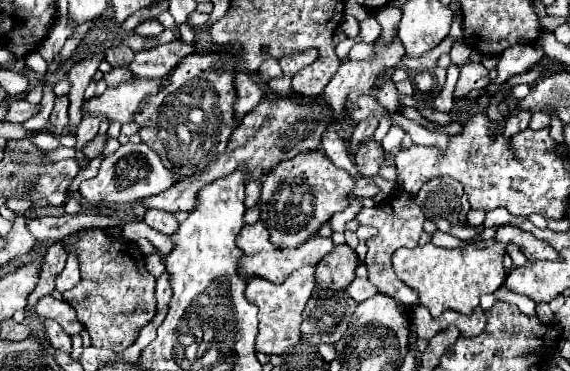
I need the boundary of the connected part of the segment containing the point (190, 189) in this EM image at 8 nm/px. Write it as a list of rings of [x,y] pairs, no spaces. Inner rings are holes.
[[[271,97],[261,101],[251,113],[247,113],[241,123],[235,127],[233,135],[229,137],[229,145],[223,155],[219,155],[211,165],[207,165],[203,171],[197,171],[195,175],[187,179],[179,179],[169,191],[163,191],[159,195],[151,195],[147,199],[141,199],[145,207],[155,207],[163,211],[191,211],[195,207],[195,197],[201,187],[209,185],[213,179],[219,179],[223,175],[229,175],[239,167],[239,163],[245,163],[249,169],[249,175],[261,175],[261,171],[269,171],[283,159],[291,159],[301,151],[321,149],[321,135],[325,133],[327,125],[333,123],[331,111],[327,105],[319,105],[317,101],[299,103],[293,99],[279,99]]]

